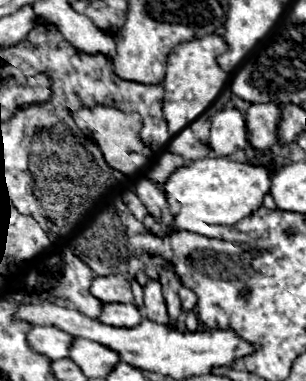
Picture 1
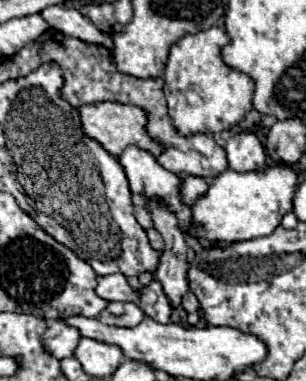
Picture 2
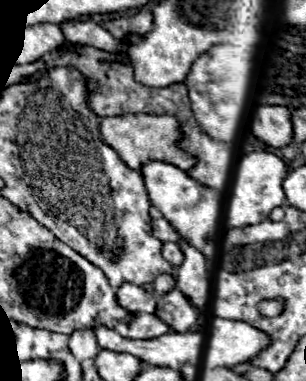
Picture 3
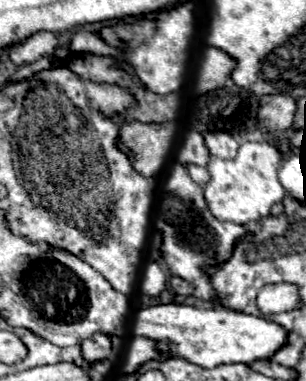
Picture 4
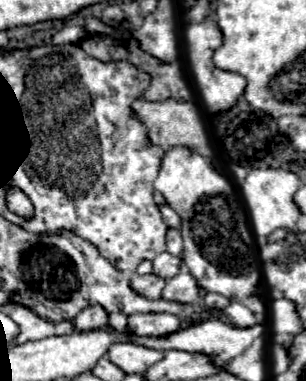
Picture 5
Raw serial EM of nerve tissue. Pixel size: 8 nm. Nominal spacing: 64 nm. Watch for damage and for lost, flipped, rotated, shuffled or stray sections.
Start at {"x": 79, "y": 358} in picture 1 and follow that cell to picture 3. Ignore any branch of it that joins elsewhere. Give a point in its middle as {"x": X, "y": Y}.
{"x": 117, "y": 368}

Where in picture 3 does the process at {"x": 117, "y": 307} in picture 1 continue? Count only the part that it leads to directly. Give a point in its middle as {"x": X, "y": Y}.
{"x": 143, "y": 327}

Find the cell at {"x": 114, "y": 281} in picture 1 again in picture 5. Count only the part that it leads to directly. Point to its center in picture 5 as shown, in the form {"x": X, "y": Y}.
{"x": 151, "y": 286}

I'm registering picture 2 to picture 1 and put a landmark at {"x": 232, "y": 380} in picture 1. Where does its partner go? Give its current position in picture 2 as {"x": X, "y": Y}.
{"x": 230, "y": 380}

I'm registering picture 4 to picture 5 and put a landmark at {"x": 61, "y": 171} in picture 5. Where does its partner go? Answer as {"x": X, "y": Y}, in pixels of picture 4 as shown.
{"x": 63, "y": 191}

